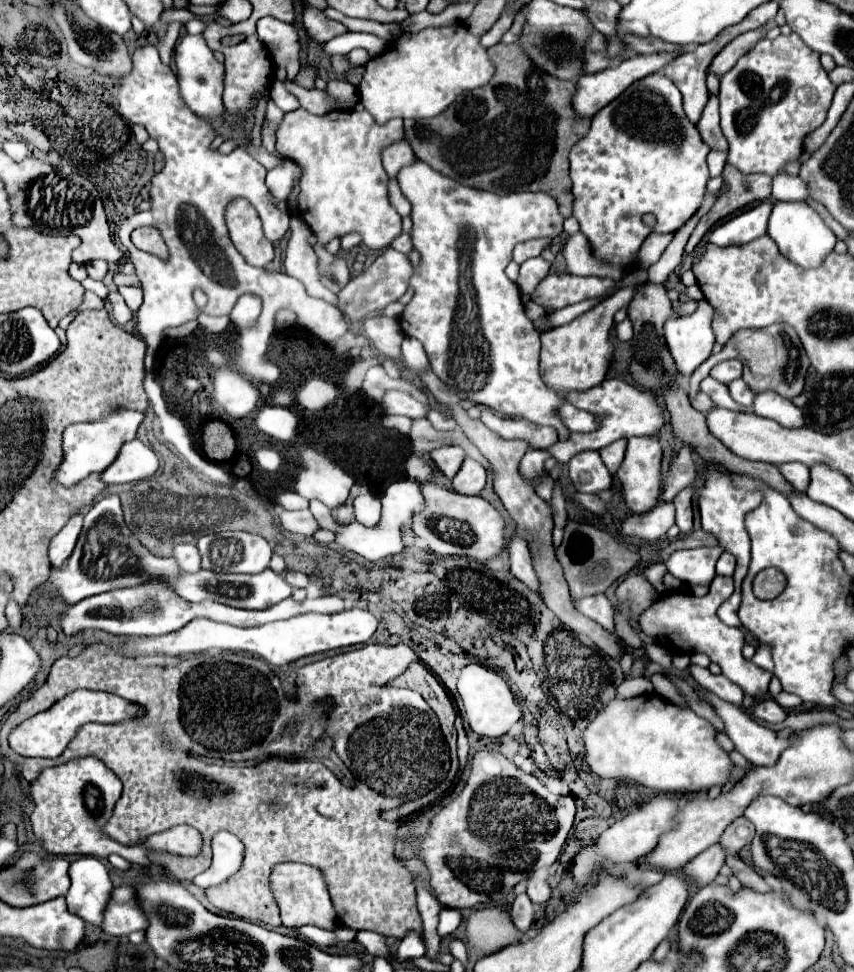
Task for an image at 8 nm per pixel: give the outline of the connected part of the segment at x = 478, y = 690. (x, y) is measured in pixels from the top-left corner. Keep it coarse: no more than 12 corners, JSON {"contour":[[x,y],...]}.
{"contour":[[481,664],[457,690],[479,736],[499,738],[521,718],[509,684]]}

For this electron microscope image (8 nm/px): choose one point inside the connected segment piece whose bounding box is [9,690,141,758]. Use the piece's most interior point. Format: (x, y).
(45, 735)

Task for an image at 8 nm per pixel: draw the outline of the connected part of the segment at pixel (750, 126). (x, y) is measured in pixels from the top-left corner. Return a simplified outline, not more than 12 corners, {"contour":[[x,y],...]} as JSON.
{"contour":[[797,34],[721,76],[727,162],[777,176],[835,84]]}

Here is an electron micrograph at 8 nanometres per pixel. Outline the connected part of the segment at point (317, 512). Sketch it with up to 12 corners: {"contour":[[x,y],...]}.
{"contour":[[399,480],[382,494],[377,526],[339,526],[317,500],[311,512],[335,544],[367,560],[403,550],[401,524],[425,510],[421,484]]}

